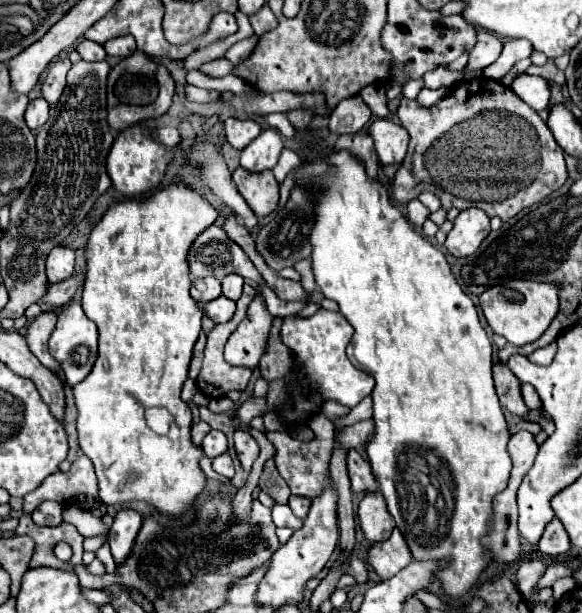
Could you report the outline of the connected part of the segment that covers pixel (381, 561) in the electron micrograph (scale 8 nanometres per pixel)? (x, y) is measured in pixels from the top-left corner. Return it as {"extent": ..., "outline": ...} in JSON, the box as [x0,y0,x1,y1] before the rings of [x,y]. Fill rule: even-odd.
{"extent":[369,529,411,579],"outline":[[[393,529],[389,539],[375,543],[371,547],[369,563],[373,565],[373,569],[377,571],[377,575],[381,579],[389,579],[389,577],[397,575],[403,567],[407,567],[411,563],[409,547],[399,529]]]}

